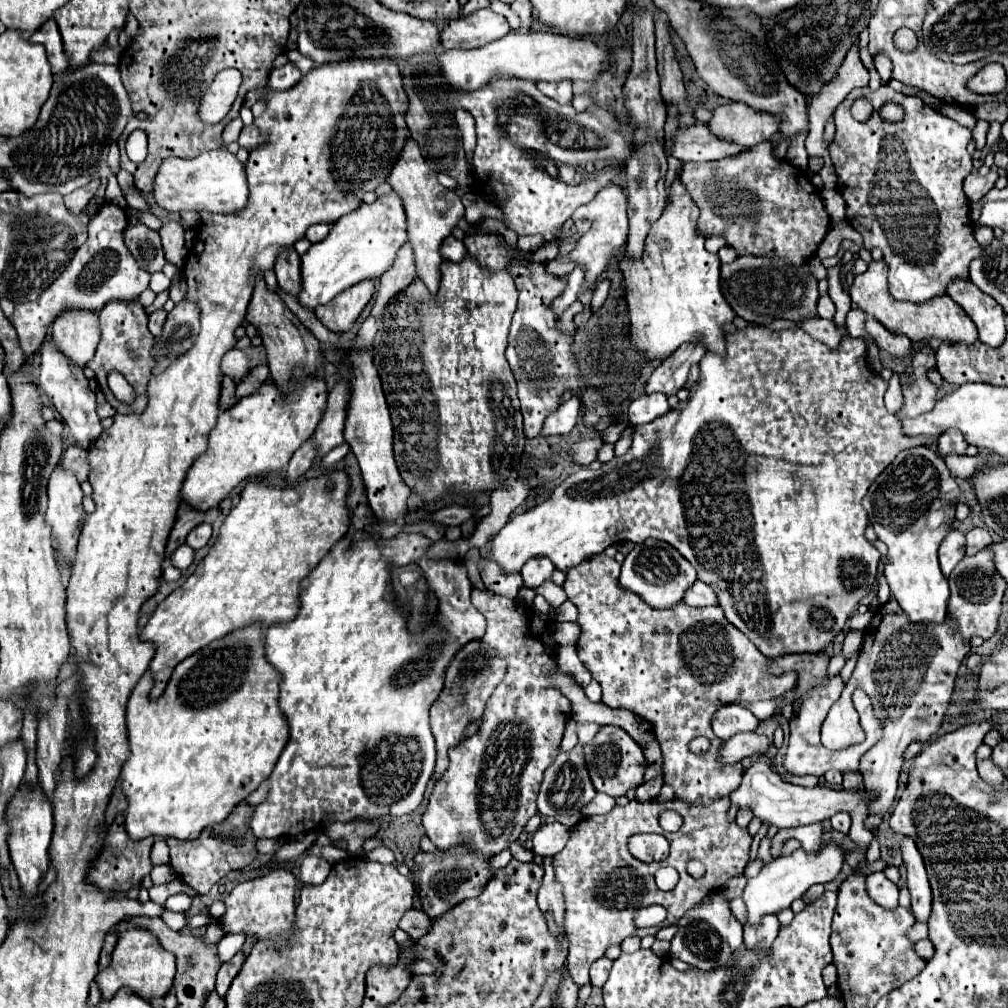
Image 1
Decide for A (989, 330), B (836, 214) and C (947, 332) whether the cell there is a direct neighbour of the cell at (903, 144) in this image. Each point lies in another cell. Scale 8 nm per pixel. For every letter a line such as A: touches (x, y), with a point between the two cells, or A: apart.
A: touches (952, 280)
B: touches (844, 202)
C: touches (904, 300)

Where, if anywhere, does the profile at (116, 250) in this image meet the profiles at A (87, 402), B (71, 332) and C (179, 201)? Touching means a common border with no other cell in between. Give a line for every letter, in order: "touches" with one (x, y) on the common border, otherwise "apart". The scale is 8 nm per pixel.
A: touches (42, 341)
B: touches (72, 309)
C: apart

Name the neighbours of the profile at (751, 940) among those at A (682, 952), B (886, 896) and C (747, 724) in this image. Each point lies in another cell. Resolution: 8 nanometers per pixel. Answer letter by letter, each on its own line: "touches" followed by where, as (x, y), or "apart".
A: touches (743, 934)
B: apart
C: apart

